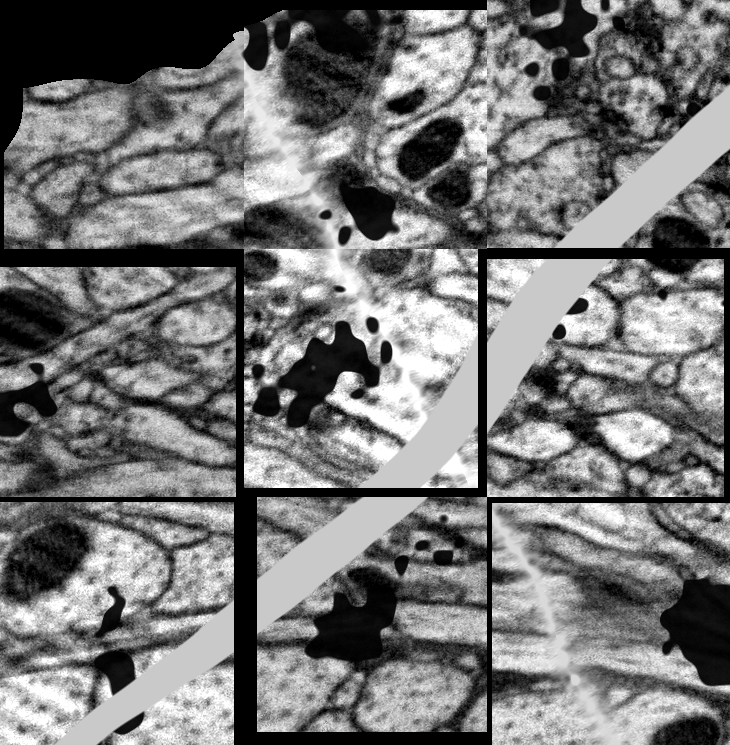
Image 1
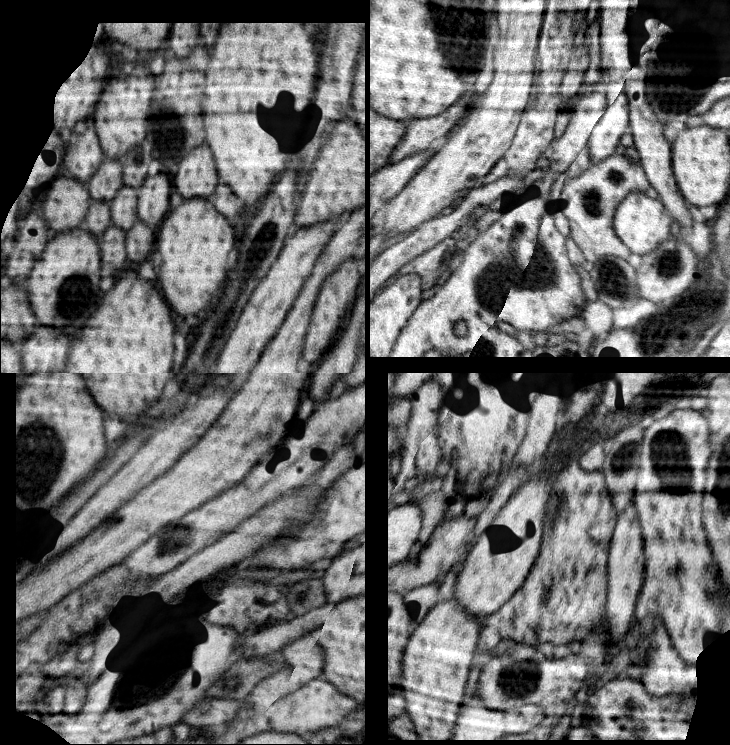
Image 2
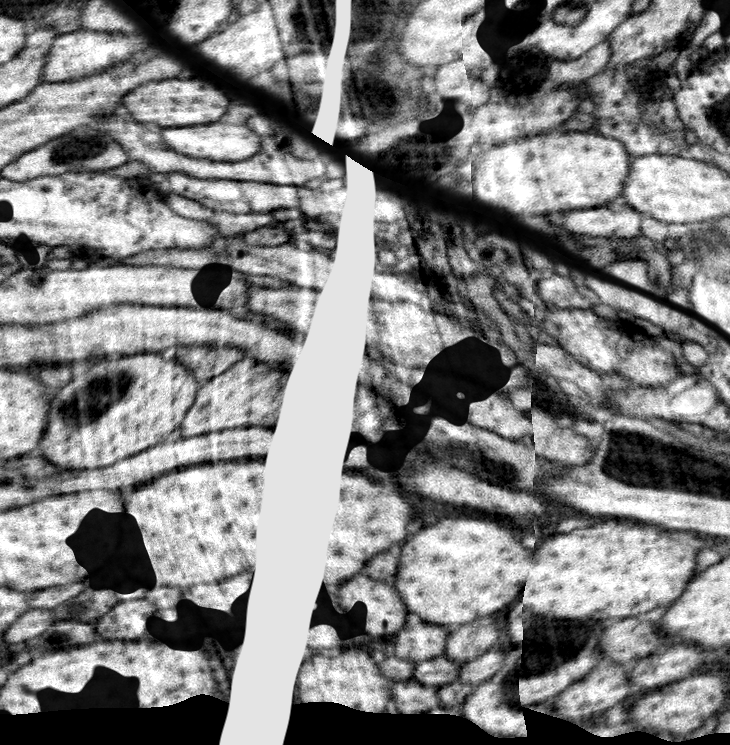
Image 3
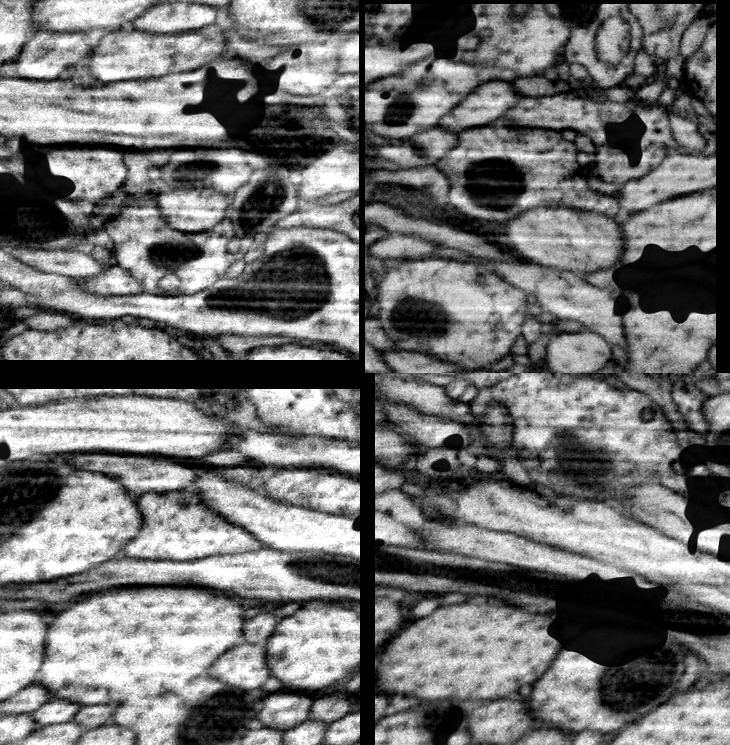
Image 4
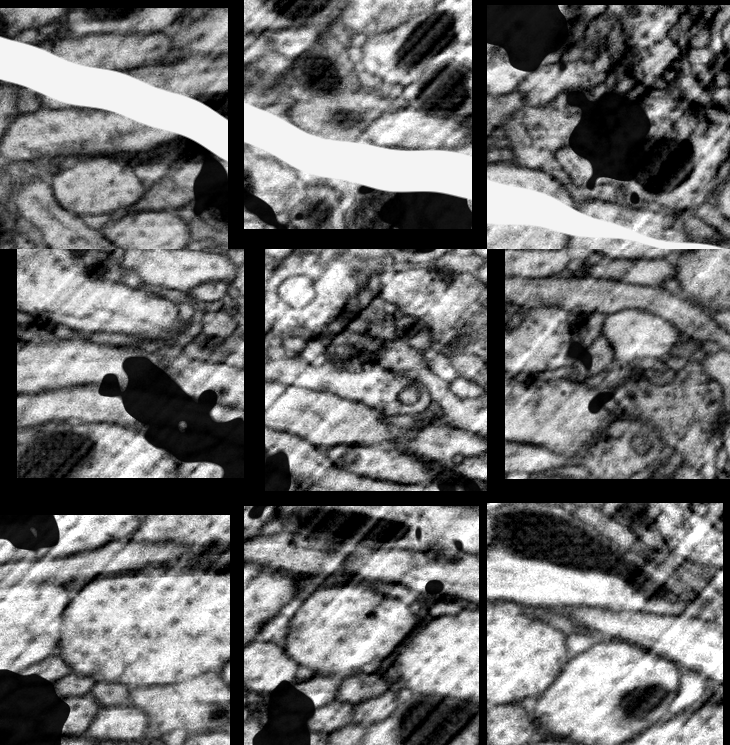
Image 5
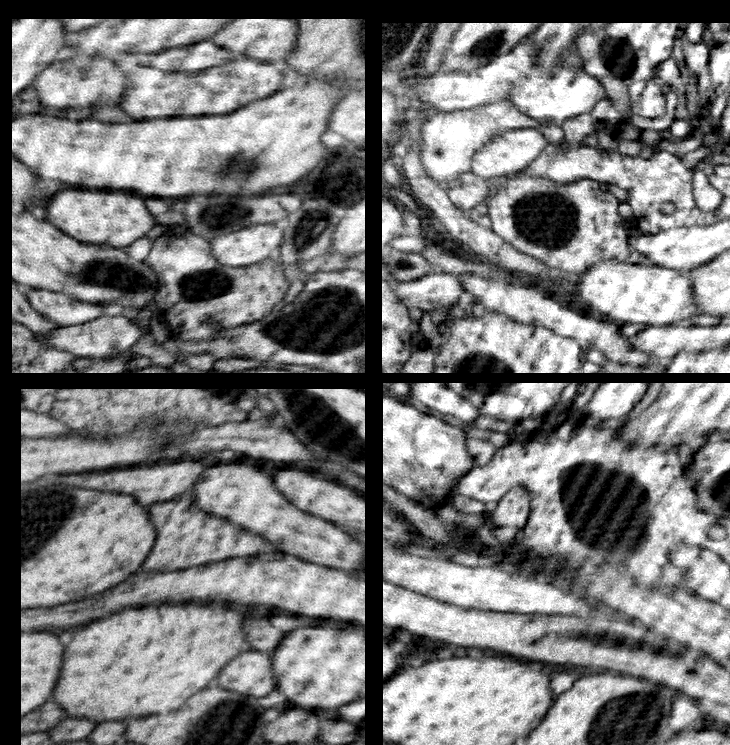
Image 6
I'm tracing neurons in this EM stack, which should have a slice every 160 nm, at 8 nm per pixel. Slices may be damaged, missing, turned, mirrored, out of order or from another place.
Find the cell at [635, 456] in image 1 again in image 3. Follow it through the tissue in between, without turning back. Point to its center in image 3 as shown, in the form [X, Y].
[720, 312]

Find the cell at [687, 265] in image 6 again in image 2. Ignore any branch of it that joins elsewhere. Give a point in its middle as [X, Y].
[478, 725]

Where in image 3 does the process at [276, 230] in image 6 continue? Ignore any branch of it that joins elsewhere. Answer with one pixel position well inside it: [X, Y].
[224, 143]

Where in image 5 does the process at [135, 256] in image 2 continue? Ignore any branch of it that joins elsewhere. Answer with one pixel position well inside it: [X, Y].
[358, 690]

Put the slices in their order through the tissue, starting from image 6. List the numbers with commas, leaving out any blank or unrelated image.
6, 4, 2, 1, 5, 3

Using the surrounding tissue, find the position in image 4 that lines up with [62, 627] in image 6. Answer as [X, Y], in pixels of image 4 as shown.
[32, 613]

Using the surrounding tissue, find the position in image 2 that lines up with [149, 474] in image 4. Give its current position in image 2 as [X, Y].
[425, 131]

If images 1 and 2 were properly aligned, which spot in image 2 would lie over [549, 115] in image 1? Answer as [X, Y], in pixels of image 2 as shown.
[638, 621]

